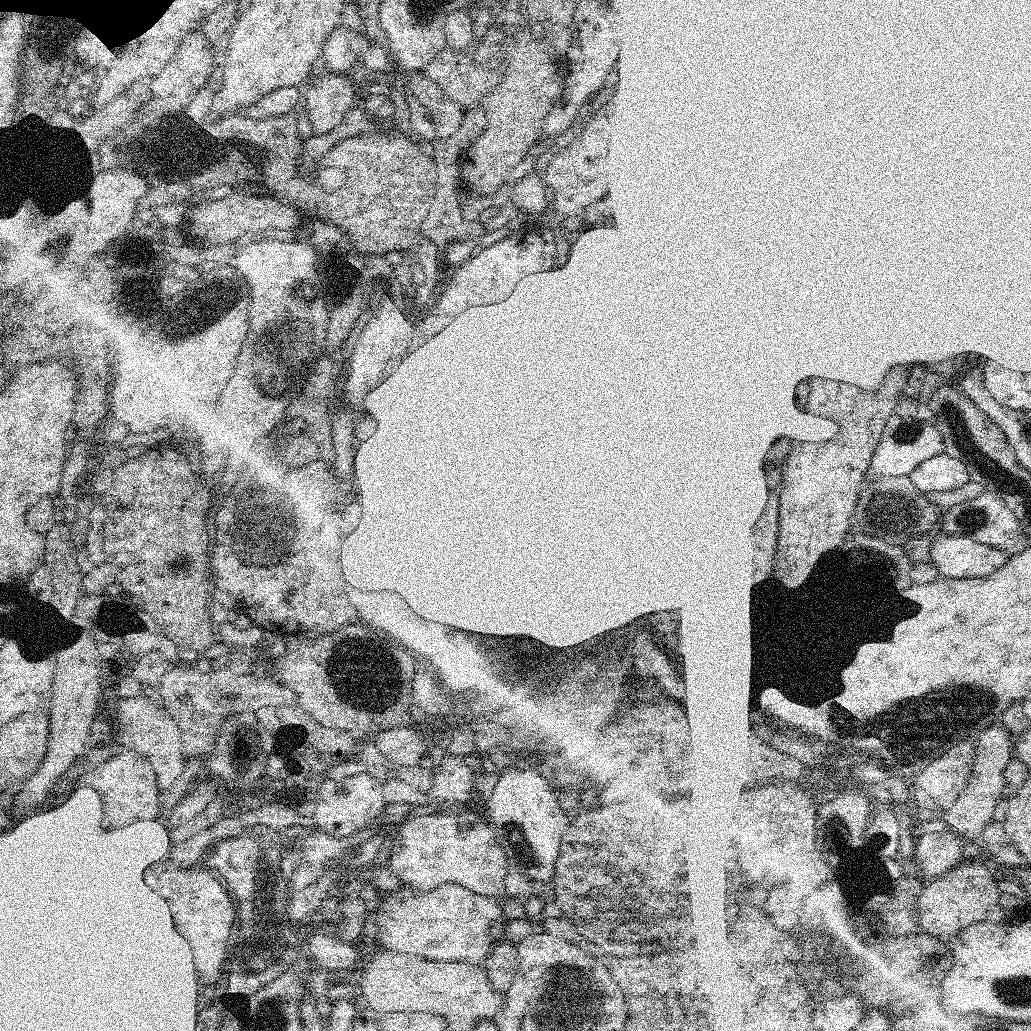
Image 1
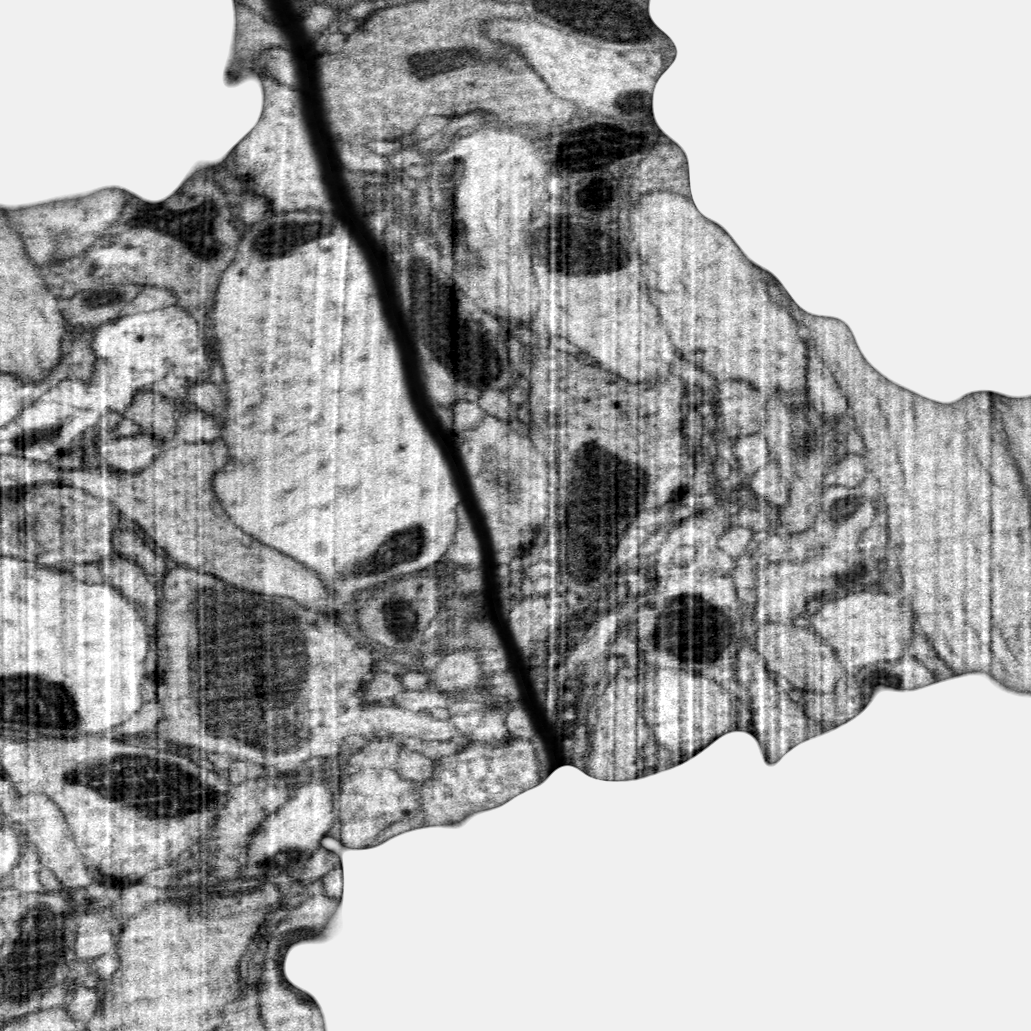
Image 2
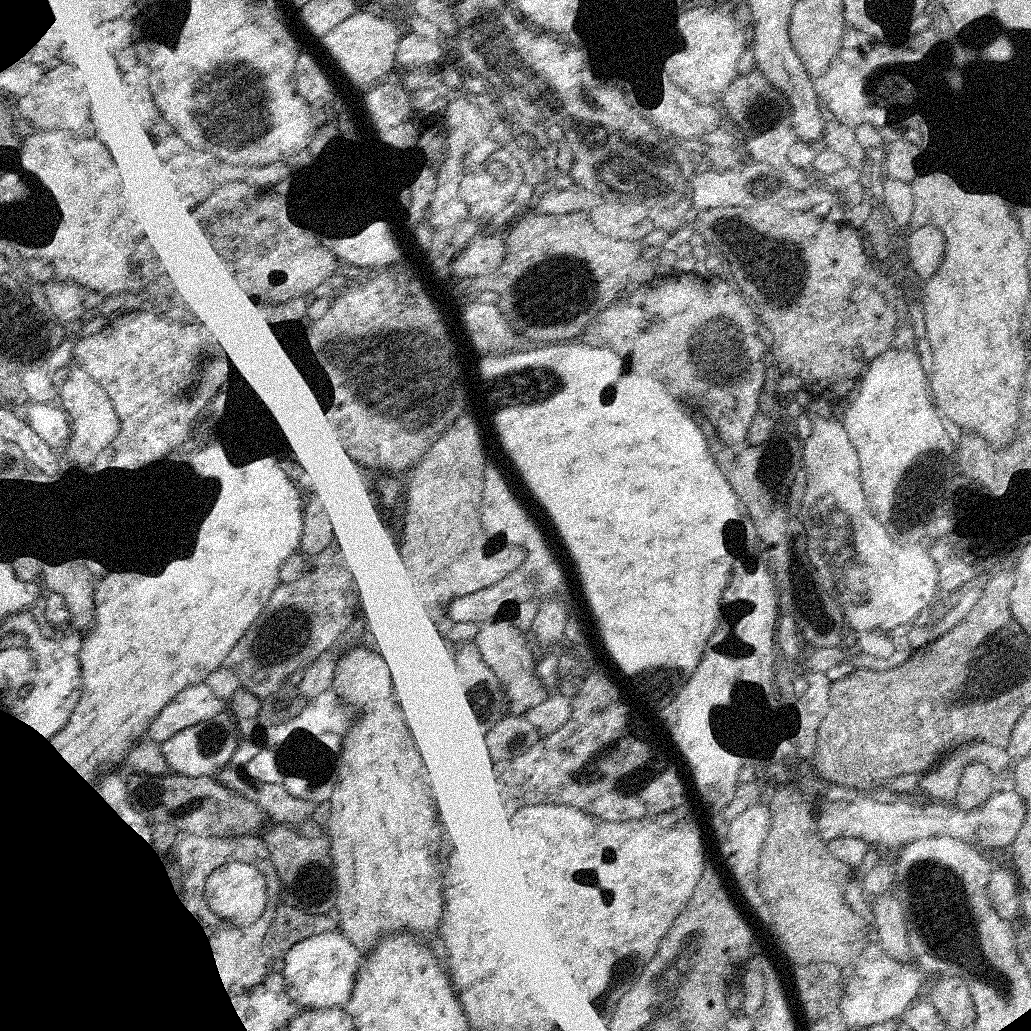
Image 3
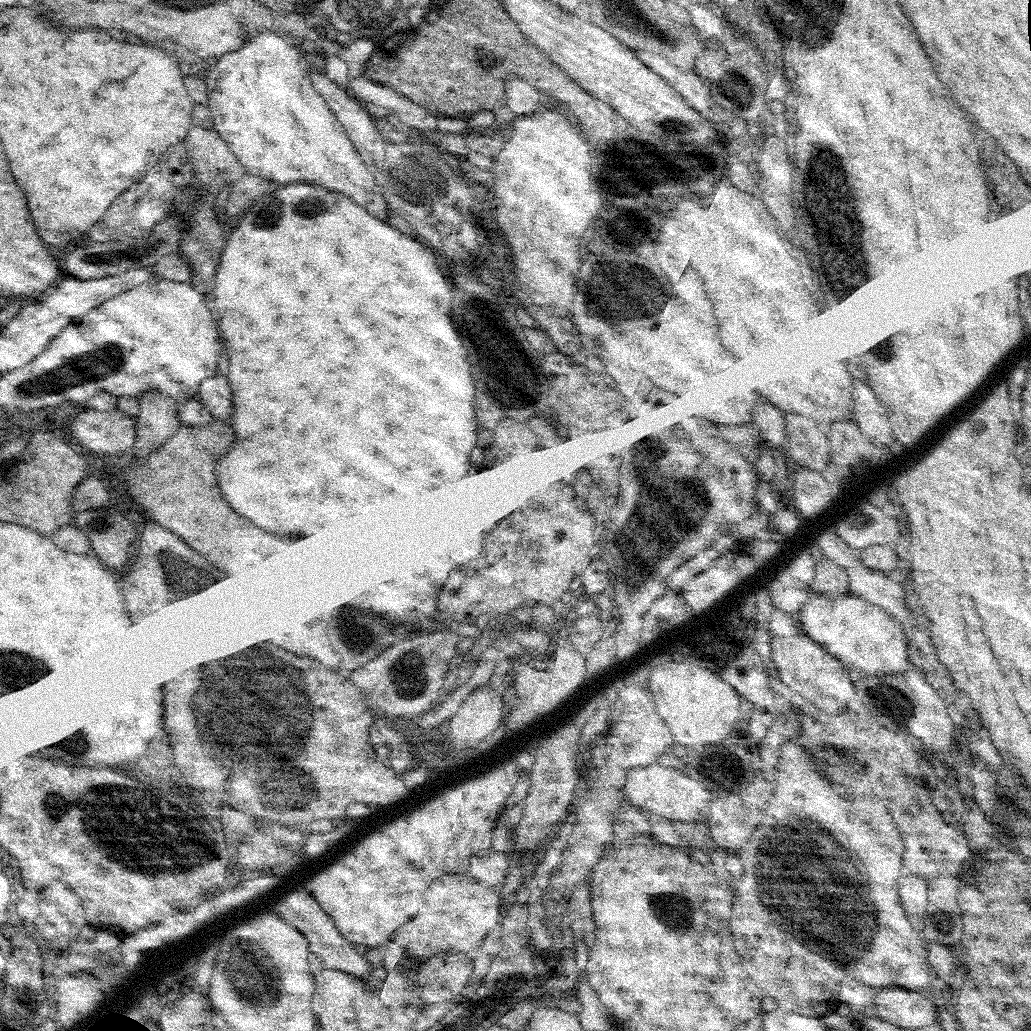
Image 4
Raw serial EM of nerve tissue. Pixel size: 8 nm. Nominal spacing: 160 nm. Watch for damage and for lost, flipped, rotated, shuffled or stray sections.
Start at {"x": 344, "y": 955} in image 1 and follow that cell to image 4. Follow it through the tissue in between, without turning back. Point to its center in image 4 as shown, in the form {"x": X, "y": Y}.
{"x": 491, "y": 868}

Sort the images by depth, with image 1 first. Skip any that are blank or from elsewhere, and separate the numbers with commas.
1, 3, 2, 4

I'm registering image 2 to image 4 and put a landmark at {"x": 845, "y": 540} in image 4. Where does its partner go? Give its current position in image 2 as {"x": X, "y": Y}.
{"x": 831, "y": 526}

